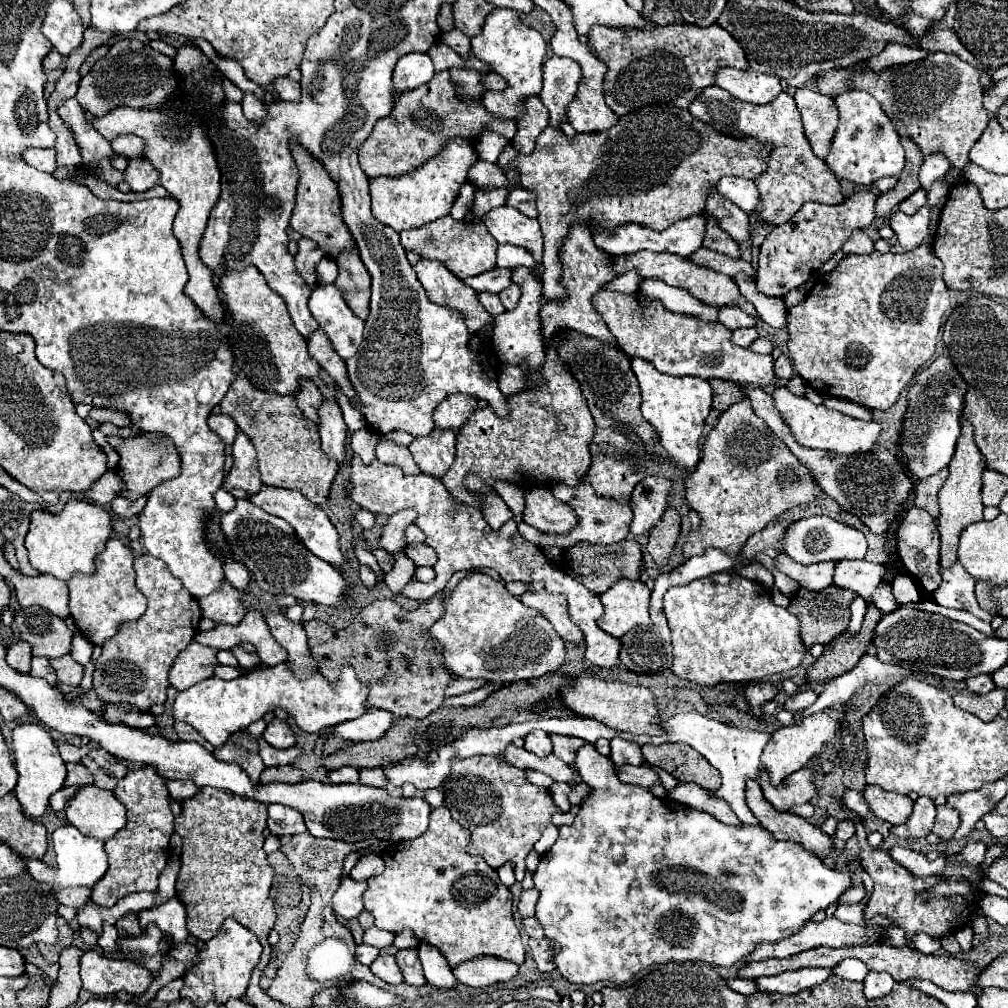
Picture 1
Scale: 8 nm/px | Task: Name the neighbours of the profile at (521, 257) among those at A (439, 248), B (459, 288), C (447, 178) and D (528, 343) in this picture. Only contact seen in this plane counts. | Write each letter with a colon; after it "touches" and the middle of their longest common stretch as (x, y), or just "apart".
A: touches (495, 255)
B: apart
C: apart
D: touches (525, 266)

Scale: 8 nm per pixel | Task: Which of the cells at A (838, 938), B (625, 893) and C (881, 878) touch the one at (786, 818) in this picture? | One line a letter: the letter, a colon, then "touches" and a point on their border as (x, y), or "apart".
A: apart
B: touches (787, 839)
C: apart

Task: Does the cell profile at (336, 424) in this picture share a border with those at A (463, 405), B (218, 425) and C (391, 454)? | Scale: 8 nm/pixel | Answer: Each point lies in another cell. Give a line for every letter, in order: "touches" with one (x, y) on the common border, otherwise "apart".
A: apart
B: apart
C: apart

